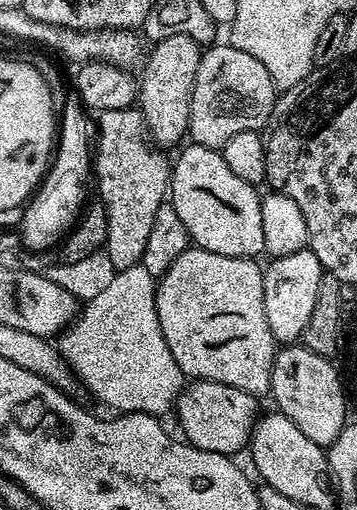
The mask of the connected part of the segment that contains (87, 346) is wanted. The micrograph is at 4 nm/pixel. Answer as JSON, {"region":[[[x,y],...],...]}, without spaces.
{"region":[[[101,249],[90,253],[90,257],[85,257],[83,261],[74,261],[69,263],[67,261],[57,262],[57,267],[47,268],[46,274],[50,281],[54,281],[54,285],[62,285],[62,289],[66,289],[66,293],[70,293],[77,301],[84,301],[84,299],[92,299],[88,304],[79,308],[78,314],[67,327],[64,328],[62,334],[58,339],[58,346],[60,348],[60,356],[68,362],[72,369],[73,375],[77,380],[97,399],[100,403],[105,403],[108,407],[113,407],[113,412],[127,413],[130,411],[141,411],[147,415],[155,415],[157,417],[164,417],[164,414],[171,412],[176,405],[176,398],[180,396],[182,388],[186,383],[186,376],[181,371],[178,361],[174,361],[174,353],[170,353],[170,345],[166,345],[166,337],[162,337],[162,325],[158,325],[158,309],[156,308],[156,284],[157,280],[150,273],[146,273],[143,265],[135,267],[127,267],[121,271],[117,271],[116,266],[110,261],[107,250]]]}

